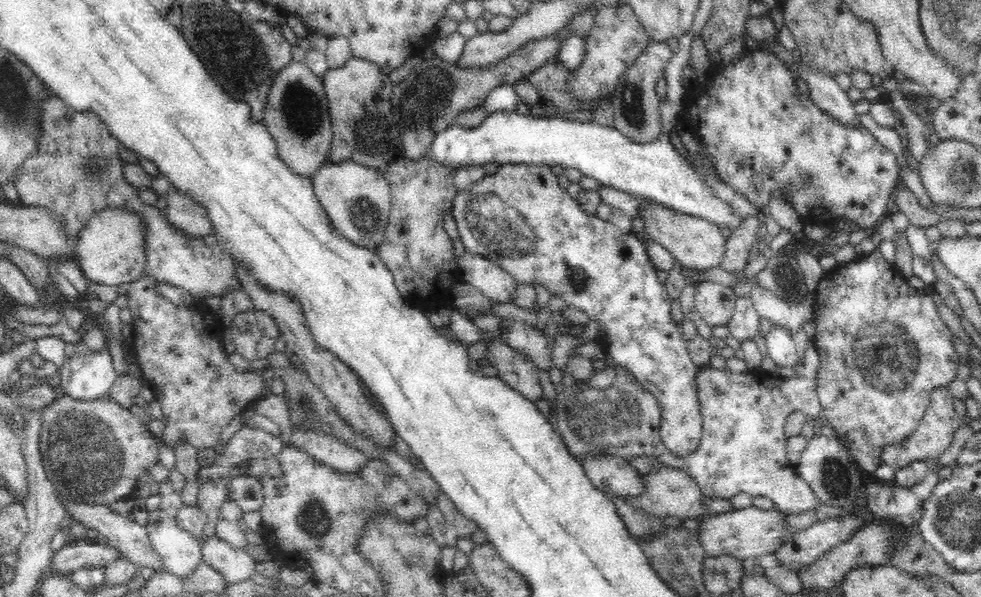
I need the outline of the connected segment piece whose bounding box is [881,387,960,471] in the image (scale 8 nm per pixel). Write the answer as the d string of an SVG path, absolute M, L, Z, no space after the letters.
M937 387L936 390L929 392L929 405L921 418L920 424L912 434L901 441L889 443L884 446L881 459L884 465L892 466L896 471L901 467L908 466L915 461L934 462L938 459L949 446L954 432L960 426L960 418L954 411L955 399L950 394L948 387Z

